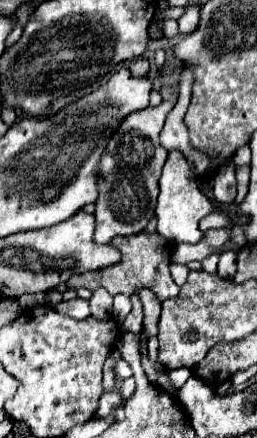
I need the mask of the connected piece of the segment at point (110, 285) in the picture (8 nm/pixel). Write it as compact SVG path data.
M154 219L148 223L148 227L138 233L138 235L130 235L130 237L118 237L110 241L112 247L118 247L122 253L122 259L110 267L98 269L98 271L86 271L86 273L78 273L72 275L68 279L70 289L78 289L78 287L86 287L86 289L96 289L96 287L104 287L110 295L116 293L124 293L124 295L132 295L142 287L148 287L160 301L172 299L174 295L180 293L180 287L172 281L170 271L168 271L168 253L170 253L170 245L166 239L162 239L156 233L154 227Z

